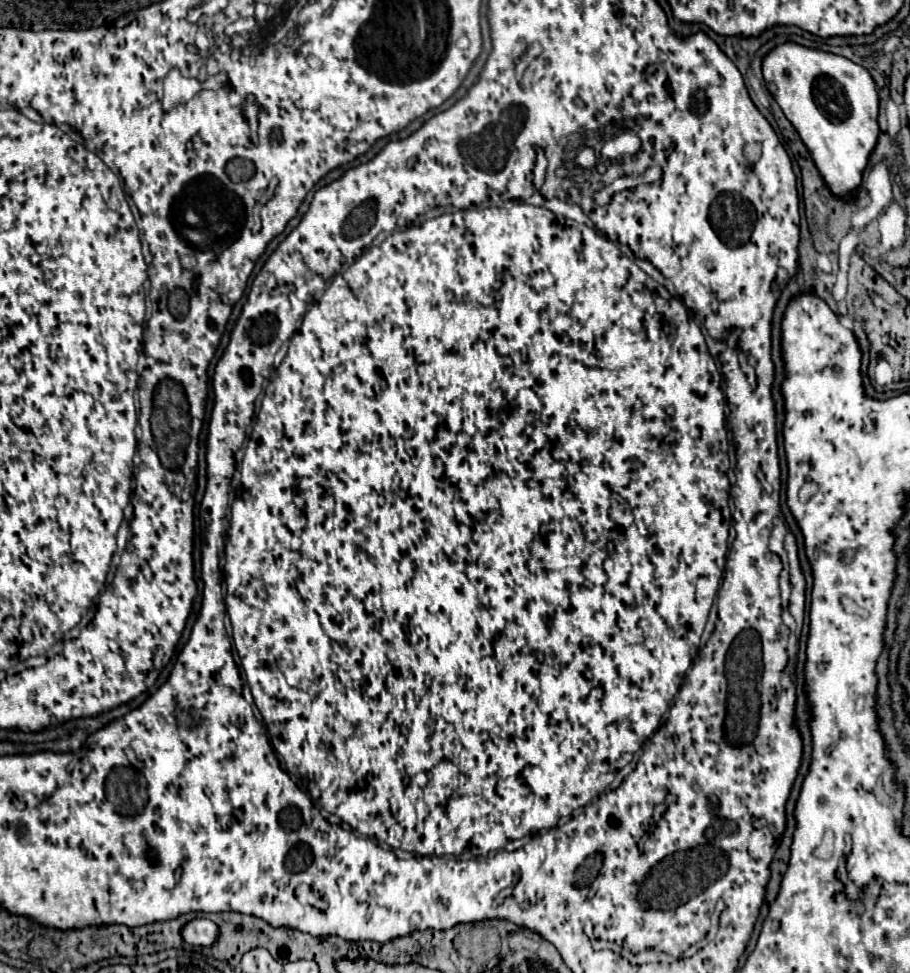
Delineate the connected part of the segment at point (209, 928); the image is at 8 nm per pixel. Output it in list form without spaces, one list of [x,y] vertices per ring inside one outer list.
[[[193,919],[189,921],[183,931],[181,931],[183,939],[191,945],[211,945],[217,939],[217,927],[213,921],[209,919]]]

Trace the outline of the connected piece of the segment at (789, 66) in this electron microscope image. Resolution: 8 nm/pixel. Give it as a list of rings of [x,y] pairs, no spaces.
[[[785,43],[763,59],[763,77],[769,93],[809,149],[827,189],[835,197],[851,201],[879,139],[879,95],[869,71],[833,53]]]

